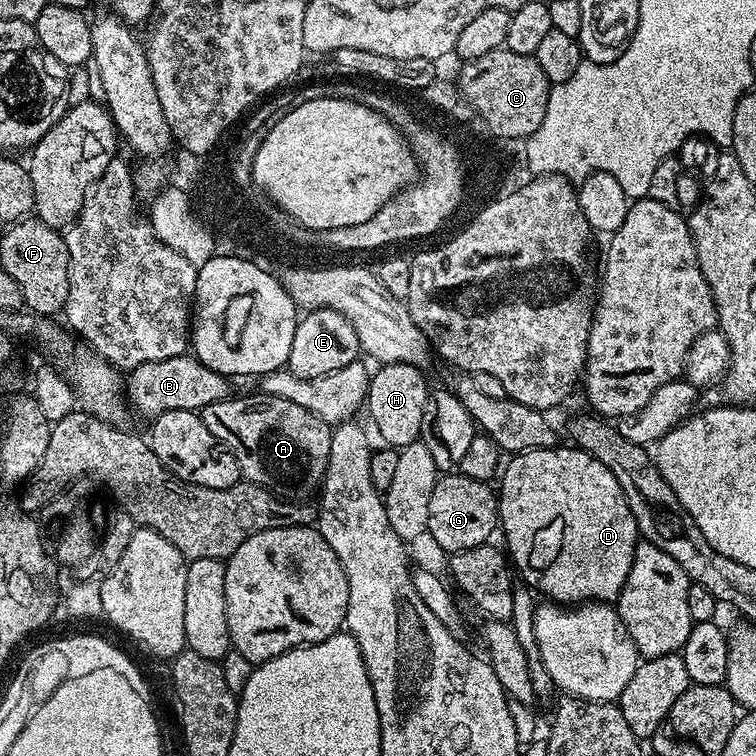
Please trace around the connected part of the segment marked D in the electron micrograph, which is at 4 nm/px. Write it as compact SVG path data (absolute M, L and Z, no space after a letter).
M575 446L530 449L513 455L503 465L498 485L498 524L508 539L507 555L515 571L536 576L535 587L545 592L549 601L561 606L585 602L612 602L619 597L634 562L638 533L634 514L618 486L618 478L598 462L592 453Z

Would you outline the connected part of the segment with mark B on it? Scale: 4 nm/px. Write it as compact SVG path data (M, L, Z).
M195 355L163 358L161 361L145 362L133 368L126 376L126 400L131 411L140 416L155 418L166 410L190 410L199 412L211 404L223 404L233 395L233 381L229 377L210 370Z

